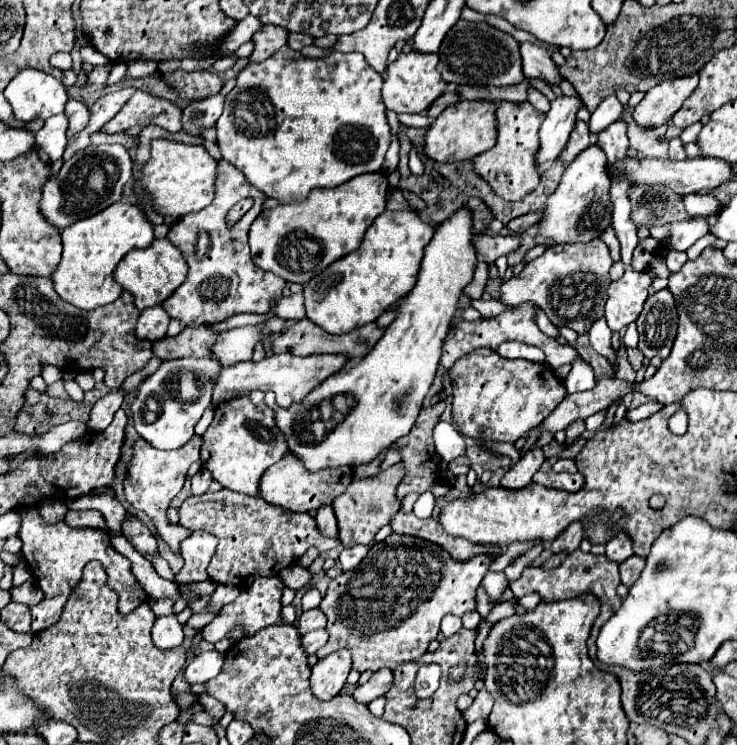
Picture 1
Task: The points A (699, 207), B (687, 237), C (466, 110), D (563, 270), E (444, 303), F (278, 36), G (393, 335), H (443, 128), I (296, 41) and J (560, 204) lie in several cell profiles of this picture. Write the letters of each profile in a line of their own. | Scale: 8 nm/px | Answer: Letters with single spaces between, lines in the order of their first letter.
A
B
C H
D
E G
F
I
J

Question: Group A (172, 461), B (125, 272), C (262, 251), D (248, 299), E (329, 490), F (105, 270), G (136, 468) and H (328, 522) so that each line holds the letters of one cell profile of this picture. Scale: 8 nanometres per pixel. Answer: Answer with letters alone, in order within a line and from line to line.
A G
B
C
D
E
F
H

